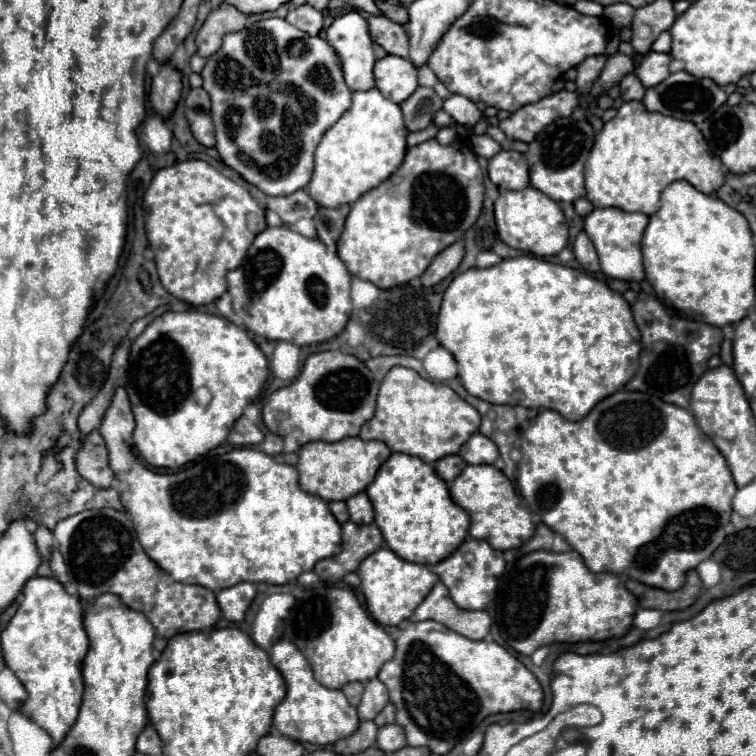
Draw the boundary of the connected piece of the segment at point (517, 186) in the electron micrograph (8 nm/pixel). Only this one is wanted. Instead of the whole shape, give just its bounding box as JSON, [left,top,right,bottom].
[489,150,529,190]

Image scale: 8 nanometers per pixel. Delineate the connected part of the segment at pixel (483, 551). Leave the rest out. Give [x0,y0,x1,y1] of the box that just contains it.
[431,538,505,610]

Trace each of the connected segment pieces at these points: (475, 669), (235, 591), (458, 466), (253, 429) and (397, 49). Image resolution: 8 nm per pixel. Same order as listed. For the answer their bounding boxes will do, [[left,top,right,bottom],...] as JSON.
[[377,620,543,754],[217,582,257,622],[435,454,467,482],[227,416,263,446],[363,14,409,58]]

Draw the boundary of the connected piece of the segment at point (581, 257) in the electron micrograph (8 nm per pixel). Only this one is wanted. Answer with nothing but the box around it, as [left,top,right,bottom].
[573,230,599,274]

